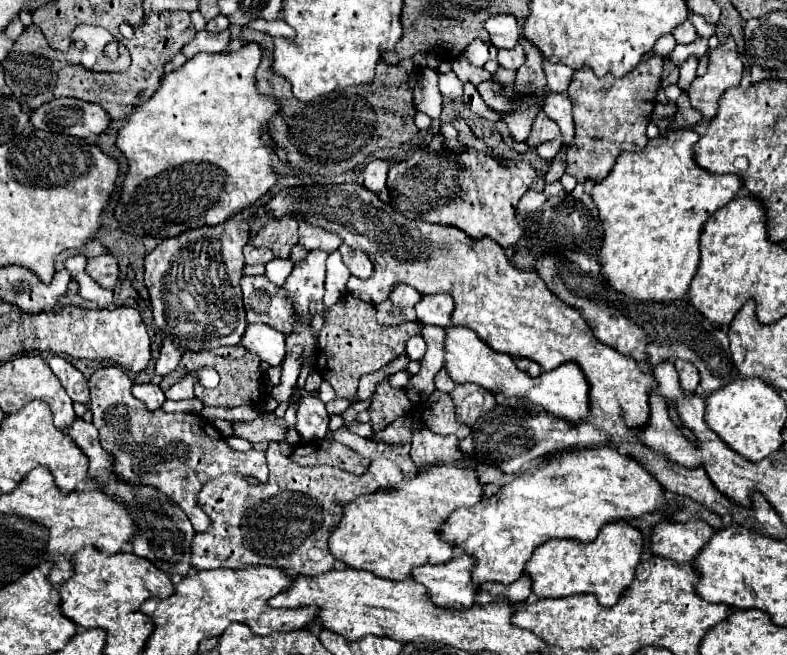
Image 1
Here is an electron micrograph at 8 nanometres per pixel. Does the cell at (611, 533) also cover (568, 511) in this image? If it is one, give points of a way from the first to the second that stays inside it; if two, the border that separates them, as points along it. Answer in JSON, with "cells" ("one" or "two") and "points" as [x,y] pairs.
{"cells":"two","points":[[533,553],[540,544],[553,539],[574,539],[585,543],[593,542],[598,537],[602,526],[615,521],[630,521]]}

